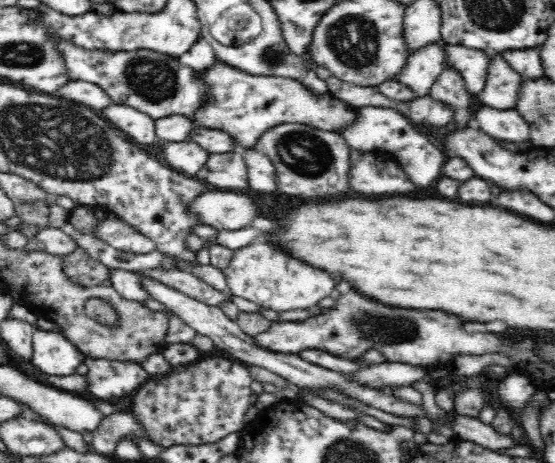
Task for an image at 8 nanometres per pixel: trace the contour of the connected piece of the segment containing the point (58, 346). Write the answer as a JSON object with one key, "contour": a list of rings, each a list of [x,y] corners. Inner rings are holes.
{"contour":[[[37,329],[32,337],[30,362],[48,375],[73,375],[87,355],[57,331]]]}

